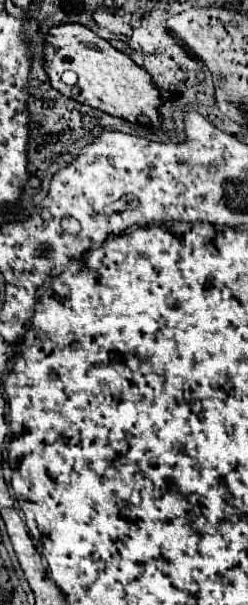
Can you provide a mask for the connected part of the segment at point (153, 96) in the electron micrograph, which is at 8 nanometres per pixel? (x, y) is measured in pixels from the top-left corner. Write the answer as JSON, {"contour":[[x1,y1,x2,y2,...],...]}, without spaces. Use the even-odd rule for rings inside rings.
{"contour":[[77,23,53,27,47,35,45,69,51,85,65,97,71,97,83,105,95,107,129,123,159,127,159,89,155,87,155,81,151,81,147,71,143,71,133,59,117,51,109,41,101,39,87,27],[65,71,77,73,79,79,75,85,65,85,61,81]]}

